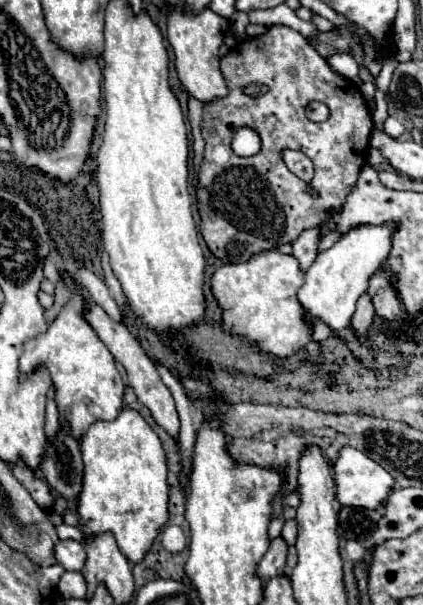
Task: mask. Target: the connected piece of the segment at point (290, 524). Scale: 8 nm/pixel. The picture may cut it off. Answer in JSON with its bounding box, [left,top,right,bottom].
[281,520,297,546]

